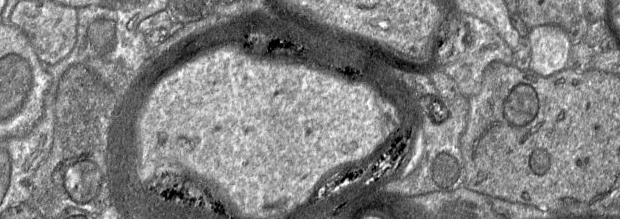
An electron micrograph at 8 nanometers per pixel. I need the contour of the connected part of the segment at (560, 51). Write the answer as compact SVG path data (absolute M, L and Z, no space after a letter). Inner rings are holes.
M541 25L530 29L529 69L540 76L550 76L567 67L571 41L565 29L557 25Z

